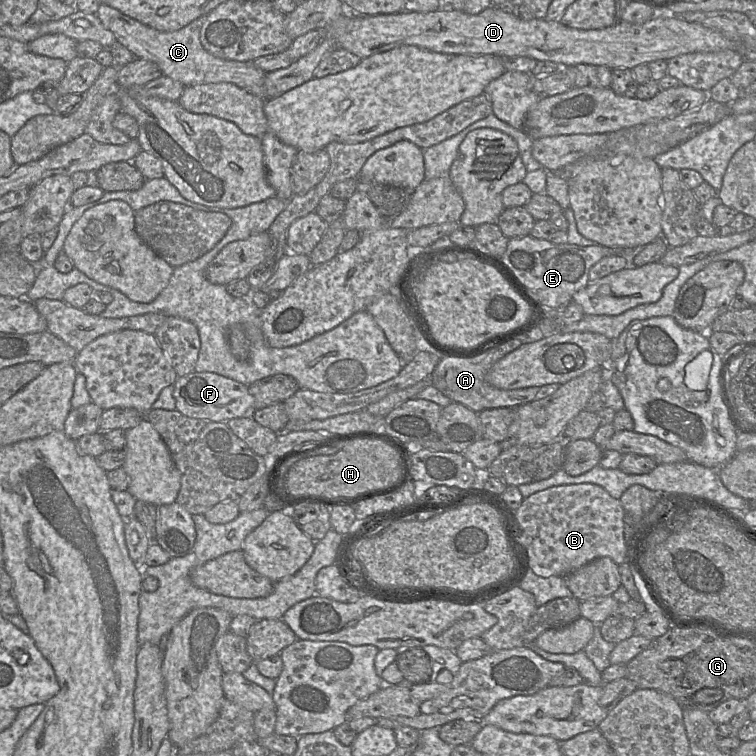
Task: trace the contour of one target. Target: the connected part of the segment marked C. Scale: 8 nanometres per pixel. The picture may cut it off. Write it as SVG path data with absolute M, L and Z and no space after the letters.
M101 3L96 16L103 26L113 32L118 42L126 46L135 56L156 63L162 74L176 80L184 87L208 83L232 83L257 97L267 100L266 73L253 61L234 61L210 54L202 45L200 31L206 16L202 16L184 28L174 32L161 32Z

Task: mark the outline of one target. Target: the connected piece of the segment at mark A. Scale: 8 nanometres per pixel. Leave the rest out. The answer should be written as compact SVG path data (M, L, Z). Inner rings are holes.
M537 326L513 340L473 358L440 358L433 373L431 374L431 384L445 396L450 398L452 402L462 404L476 413L493 408L516 408L536 399L542 399L553 394L560 385L553 383L540 387L503 390L490 385L486 381L486 373L497 361L517 349L520 345L536 342L544 337L545 336L541 329Z

